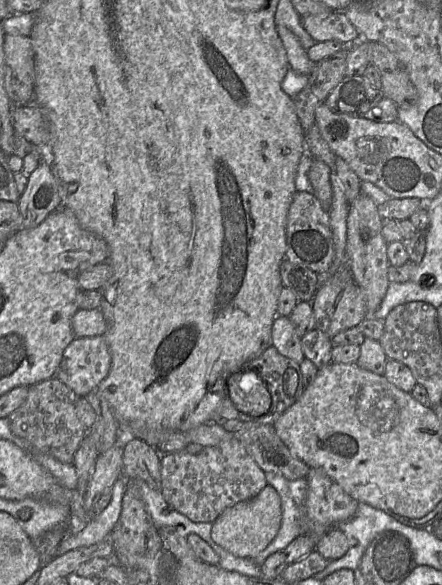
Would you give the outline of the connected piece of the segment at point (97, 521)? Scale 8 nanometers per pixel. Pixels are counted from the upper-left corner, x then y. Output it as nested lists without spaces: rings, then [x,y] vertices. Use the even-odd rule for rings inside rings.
[[[120,477],[110,489],[111,500],[108,506],[100,514],[93,516],[84,529],[68,534],[57,547],[55,556],[106,539],[120,517],[126,487],[127,479]]]

